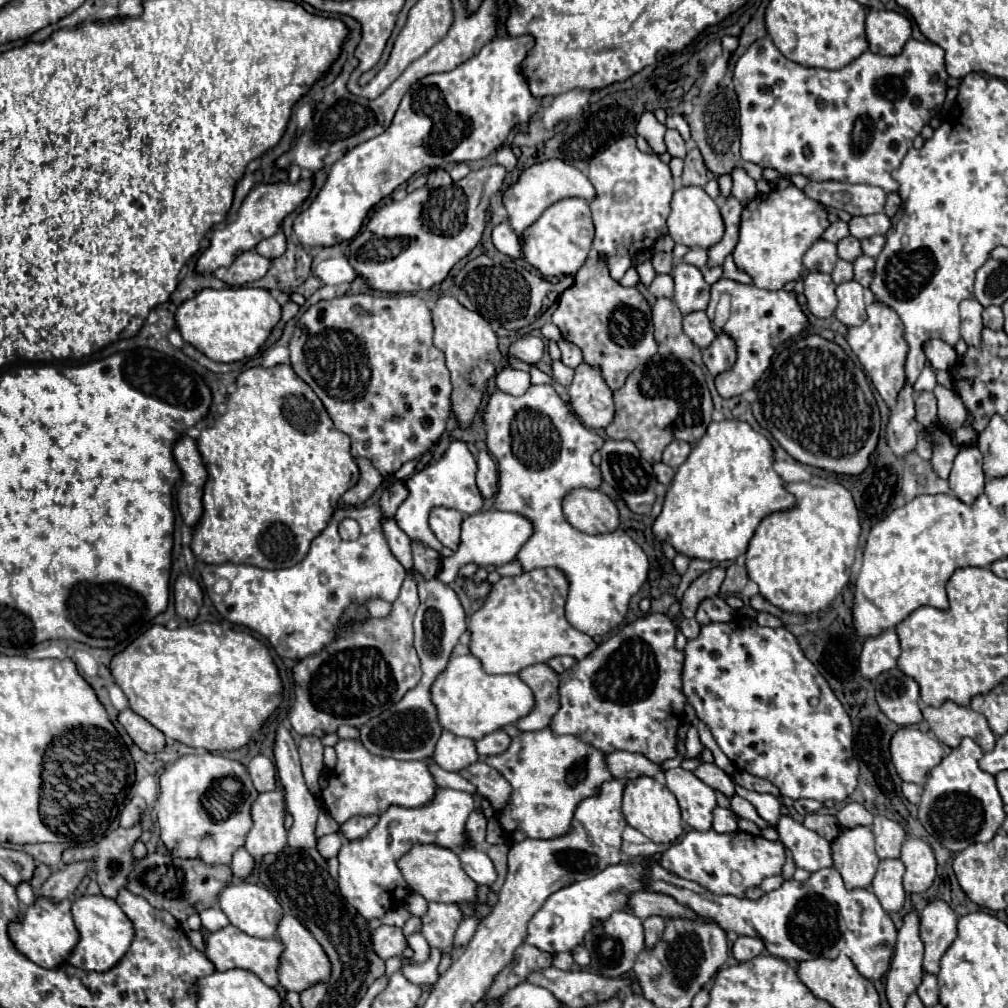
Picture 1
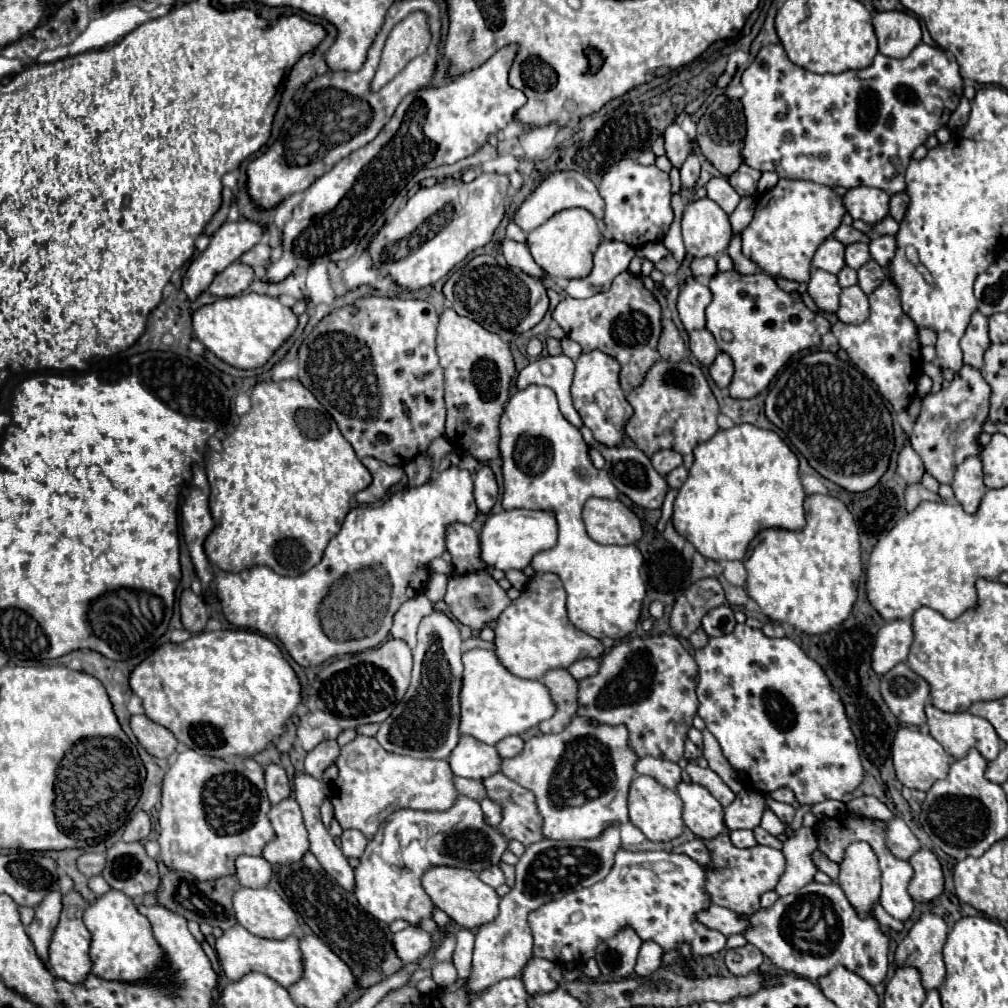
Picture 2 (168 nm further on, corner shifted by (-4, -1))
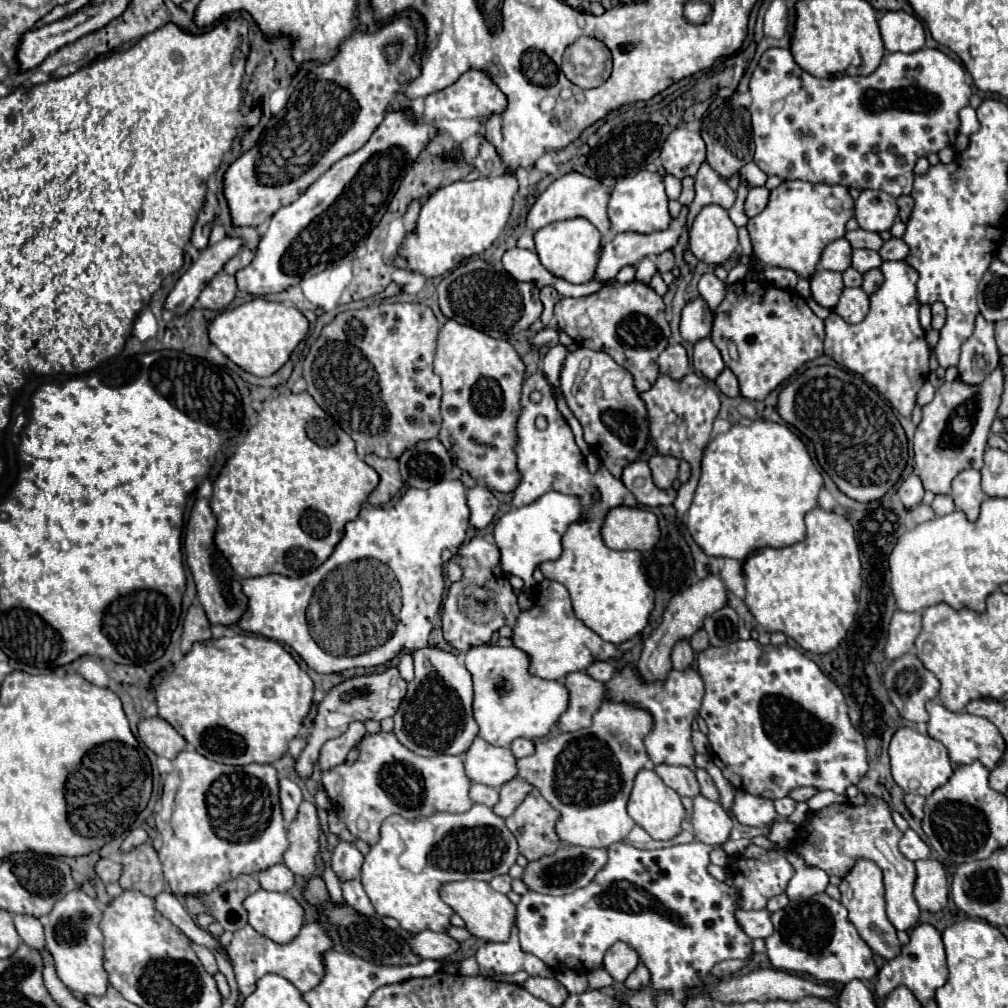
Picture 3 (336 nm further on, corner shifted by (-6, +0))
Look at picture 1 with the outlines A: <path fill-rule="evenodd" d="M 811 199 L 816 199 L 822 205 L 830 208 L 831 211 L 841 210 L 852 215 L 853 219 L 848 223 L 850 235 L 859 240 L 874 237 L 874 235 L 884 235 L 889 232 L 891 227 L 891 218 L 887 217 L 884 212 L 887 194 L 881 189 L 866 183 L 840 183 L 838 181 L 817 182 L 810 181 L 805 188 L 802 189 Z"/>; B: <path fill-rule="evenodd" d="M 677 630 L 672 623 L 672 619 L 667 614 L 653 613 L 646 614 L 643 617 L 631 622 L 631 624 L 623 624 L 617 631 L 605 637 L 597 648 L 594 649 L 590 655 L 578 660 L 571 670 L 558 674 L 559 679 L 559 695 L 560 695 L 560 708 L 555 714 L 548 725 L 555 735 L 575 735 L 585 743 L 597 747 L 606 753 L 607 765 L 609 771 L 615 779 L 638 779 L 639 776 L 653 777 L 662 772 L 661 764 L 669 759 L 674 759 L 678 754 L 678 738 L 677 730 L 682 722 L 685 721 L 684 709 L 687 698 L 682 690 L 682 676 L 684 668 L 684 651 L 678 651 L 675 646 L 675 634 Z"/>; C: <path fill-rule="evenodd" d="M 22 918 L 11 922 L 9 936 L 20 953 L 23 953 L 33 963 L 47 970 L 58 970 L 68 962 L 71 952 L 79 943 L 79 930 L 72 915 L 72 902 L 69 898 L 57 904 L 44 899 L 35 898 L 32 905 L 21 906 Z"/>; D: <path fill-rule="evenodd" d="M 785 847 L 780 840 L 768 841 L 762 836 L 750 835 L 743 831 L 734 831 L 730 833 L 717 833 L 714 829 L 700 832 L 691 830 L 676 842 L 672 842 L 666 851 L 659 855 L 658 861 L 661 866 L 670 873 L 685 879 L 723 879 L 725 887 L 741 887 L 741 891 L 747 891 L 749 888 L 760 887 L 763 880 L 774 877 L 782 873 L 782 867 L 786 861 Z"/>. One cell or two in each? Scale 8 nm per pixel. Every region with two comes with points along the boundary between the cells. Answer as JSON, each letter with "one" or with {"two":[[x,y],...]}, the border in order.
{"A":{"two":[[883,212],[855,215],[853,217]]},"B":{"two":[[606,754],[614,750],[640,752],[650,760],[660,764]]},"C":"one","D":"one"}

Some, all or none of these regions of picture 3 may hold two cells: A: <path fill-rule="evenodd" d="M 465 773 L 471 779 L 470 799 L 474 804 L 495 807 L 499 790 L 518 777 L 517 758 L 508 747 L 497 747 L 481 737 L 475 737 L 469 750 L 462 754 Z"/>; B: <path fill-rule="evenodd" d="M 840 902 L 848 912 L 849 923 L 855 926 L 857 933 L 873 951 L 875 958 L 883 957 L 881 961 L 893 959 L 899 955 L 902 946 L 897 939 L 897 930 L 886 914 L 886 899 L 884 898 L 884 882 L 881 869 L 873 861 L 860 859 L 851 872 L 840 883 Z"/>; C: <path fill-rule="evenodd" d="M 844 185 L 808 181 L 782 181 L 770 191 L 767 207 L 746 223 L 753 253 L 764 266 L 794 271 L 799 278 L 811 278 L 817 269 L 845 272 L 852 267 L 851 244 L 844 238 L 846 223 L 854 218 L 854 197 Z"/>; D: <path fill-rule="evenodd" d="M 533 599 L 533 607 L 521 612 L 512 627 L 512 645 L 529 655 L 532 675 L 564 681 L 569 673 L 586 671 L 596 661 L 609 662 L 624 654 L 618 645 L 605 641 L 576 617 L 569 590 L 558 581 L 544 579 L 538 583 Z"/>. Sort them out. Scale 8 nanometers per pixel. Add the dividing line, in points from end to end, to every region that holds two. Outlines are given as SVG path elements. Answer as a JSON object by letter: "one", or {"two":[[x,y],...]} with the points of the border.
{"A":{"two":[[472,783],[480,782],[497,788]]},"B":"one","C":{"two":[[843,238],[840,237],[832,240],[823,249],[817,262],[819,268]]},"D":"one"}

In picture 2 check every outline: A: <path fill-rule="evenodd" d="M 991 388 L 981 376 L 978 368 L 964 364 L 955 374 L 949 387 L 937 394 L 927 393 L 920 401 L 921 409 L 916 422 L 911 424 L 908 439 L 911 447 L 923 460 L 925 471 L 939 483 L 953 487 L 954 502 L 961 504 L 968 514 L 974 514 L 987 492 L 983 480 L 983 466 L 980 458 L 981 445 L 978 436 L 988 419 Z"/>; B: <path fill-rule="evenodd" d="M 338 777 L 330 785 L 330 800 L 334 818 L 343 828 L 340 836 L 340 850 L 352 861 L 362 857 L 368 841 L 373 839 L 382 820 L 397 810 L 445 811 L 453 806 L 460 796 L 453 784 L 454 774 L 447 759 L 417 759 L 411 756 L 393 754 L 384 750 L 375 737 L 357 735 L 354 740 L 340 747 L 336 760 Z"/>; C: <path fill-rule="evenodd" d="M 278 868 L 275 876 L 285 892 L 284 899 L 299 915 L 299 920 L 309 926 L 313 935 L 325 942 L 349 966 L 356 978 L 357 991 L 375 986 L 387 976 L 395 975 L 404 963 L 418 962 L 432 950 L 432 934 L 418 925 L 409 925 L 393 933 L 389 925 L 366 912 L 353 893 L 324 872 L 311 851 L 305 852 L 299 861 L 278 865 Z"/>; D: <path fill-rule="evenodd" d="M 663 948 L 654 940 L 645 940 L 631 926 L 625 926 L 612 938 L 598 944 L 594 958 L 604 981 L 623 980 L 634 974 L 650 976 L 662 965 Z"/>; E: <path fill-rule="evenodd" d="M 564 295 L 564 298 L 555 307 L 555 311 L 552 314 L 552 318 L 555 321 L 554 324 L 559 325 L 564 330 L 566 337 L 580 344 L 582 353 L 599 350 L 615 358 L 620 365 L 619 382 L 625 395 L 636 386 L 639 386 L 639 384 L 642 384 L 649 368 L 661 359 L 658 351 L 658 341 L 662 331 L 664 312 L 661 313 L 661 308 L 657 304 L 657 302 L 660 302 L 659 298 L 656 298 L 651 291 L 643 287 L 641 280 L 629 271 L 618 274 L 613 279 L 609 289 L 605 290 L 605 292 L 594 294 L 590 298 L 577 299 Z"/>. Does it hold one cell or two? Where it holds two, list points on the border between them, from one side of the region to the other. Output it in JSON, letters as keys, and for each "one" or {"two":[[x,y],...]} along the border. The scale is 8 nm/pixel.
{"A":{"two":[[979,456],[969,455],[955,469],[951,483]]},"B":{"two":[[343,830],[347,828],[358,829],[368,840]]},"C":{"two":[[394,933],[391,938],[392,946],[396,956],[403,963]]},"D":{"two":[[644,941],[638,949],[633,968],[635,973]]},"E":"one"}

